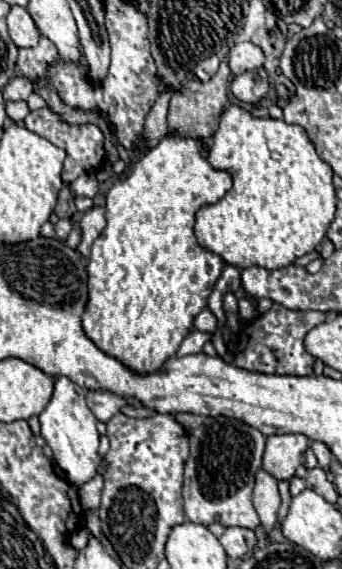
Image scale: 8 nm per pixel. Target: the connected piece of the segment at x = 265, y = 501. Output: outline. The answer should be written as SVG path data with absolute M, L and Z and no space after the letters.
M259 469L255 475L255 489L253 489L253 507L257 509L257 515L261 517L261 525L271 531L271 527L277 521L277 509L281 505L281 497L277 491L277 479L267 473L265 469Z

